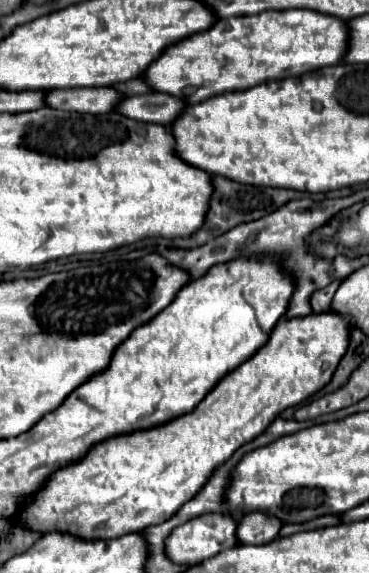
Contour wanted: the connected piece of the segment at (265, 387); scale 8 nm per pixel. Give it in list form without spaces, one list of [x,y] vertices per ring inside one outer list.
[[[311,313],[303,319],[279,321],[269,341],[251,359],[223,377],[213,387],[213,391],[205,395],[199,407],[195,407],[195,411],[181,415],[179,419],[173,419],[163,427],[153,427],[135,435],[119,435],[119,439],[107,439],[107,443],[99,443],[99,447],[95,447],[95,451],[91,451],[91,455],[87,455],[83,463],[73,463],[71,467],[67,467],[67,471],[59,471],[59,475],[55,475],[55,479],[51,479],[51,483],[47,483],[47,487],[43,487],[39,495],[35,495],[35,503],[31,503],[27,511],[23,511],[23,525],[41,533],[71,531],[73,535],[85,539],[113,539],[163,523],[183,503],[193,499],[209,481],[213,471],[229,461],[241,445],[261,435],[281,411],[299,405],[321,387],[325,387],[339,359],[347,351],[347,345],[347,323],[343,323],[339,315]]]

